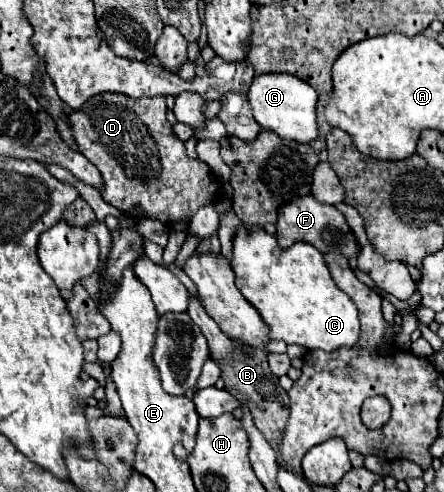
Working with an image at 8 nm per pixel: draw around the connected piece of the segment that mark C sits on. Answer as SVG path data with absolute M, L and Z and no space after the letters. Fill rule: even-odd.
M242 224L232 240L232 270L238 290L268 326L270 340L326 352L358 342L360 322L356 306L330 280L322 254L314 246L296 242L290 248L280 248L276 238L262 226Z

